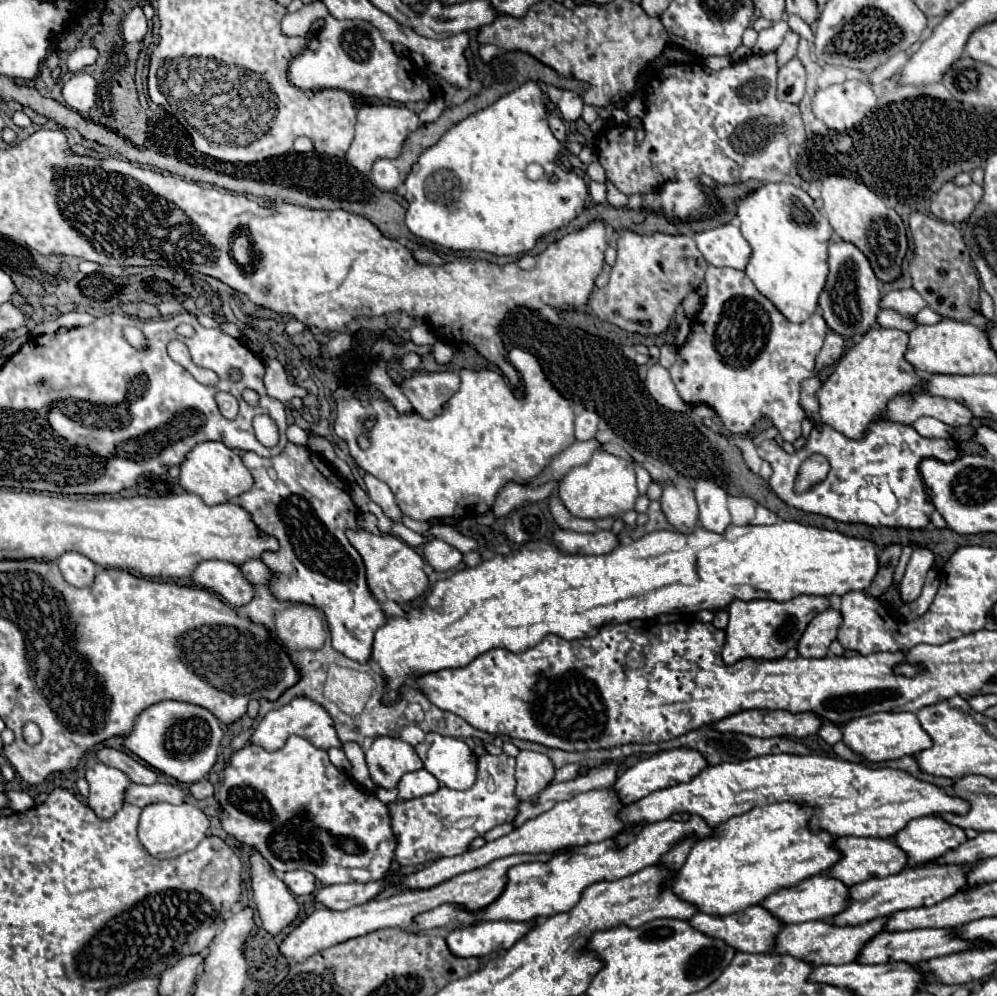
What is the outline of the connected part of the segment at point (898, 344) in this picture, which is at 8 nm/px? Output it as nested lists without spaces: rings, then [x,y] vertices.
[[[870,329],[864,339],[854,345],[836,365],[834,373],[820,385],[816,399],[820,403],[820,421],[834,427],[850,439],[860,439],[866,427],[884,413],[886,403],[906,391],[920,391],[920,377],[904,359],[908,333],[900,329]]]

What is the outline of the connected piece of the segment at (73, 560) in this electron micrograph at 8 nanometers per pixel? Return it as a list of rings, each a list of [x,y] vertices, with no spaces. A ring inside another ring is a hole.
[[[64,553],[58,559],[58,567],[64,575],[64,579],[74,587],[90,587],[96,577],[96,563],[92,563],[88,557],[80,553]]]

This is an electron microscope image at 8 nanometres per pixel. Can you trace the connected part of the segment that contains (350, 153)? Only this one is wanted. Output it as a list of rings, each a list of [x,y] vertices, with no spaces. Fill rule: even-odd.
[[[358,103],[356,105],[356,137],[346,151],[344,159],[358,169],[360,173],[368,173],[372,169],[372,163],[380,157],[386,159],[396,159],[402,153],[402,145],[408,137],[408,133],[416,131],[420,127],[420,119],[414,111],[410,111],[404,105],[366,105]]]

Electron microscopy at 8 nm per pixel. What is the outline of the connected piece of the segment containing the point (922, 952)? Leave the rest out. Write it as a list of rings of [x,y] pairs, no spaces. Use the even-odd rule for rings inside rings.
[[[912,929],[912,931],[882,931],[878,935],[874,935],[864,947],[862,953],[858,953],[856,961],[866,961],[868,965],[878,965],[878,963],[886,963],[886,961],[906,961],[906,963],[920,963],[920,961],[928,961],[940,955],[950,955],[950,953],[960,953],[966,949],[976,947],[970,941],[958,939],[952,935],[952,931],[948,929]]]

